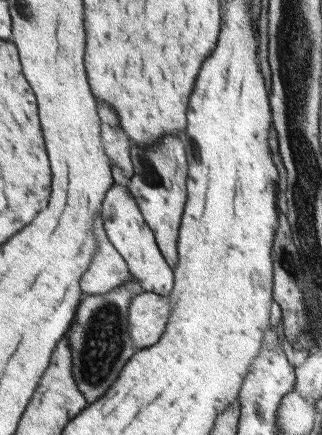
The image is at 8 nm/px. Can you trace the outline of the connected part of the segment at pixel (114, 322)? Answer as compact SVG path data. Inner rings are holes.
M130 279L121 287L111 289L110 292L95 296L85 295L81 300L73 327L67 334L70 352L73 354L73 376L83 397L86 398L86 404L99 399L99 396L107 392L107 388L118 379L123 364L138 351L131 341L127 323L130 321L130 301L139 292L143 292L142 287Z

